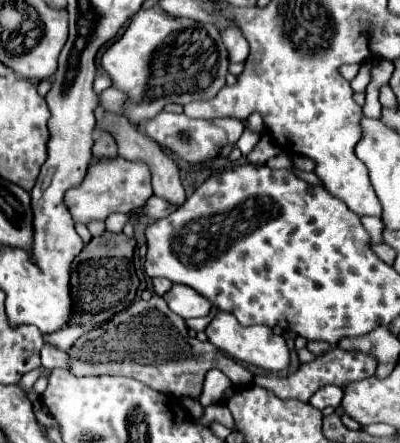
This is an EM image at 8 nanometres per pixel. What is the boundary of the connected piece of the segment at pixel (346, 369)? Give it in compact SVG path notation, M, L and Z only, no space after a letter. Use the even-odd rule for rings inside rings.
M332 349L330 353L318 357L312 363L302 365L294 375L290 377L266 377L266 375L258 375L254 377L254 383L260 387L268 387L270 391L274 391L280 399L298 399L298 401L308 401L320 387L324 385L338 385L338 387L346 387L358 379L366 379L370 375L374 375L376 371L376 361L364 353L352 353L352 351L342 351L342 349Z

